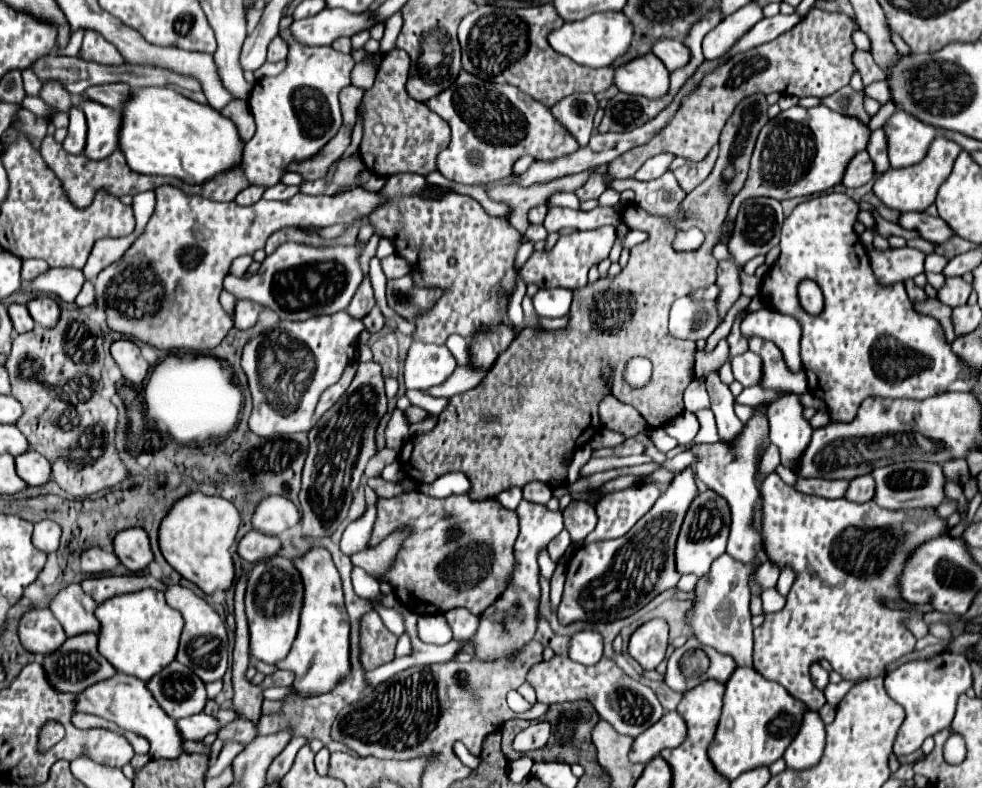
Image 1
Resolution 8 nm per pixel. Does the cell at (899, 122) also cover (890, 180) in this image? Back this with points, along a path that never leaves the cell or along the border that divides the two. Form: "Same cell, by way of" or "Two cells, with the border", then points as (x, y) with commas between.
Two cells, with the border (890, 168), (907, 168), (918, 164), (926, 156), (928, 146), (930, 146), (940, 132)

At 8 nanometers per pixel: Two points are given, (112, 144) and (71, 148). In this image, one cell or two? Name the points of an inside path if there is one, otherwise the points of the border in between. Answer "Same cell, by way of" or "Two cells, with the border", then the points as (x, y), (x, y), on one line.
Two cells, with the border (79, 106), (84, 111), (87, 120), (87, 138), (83, 154)

